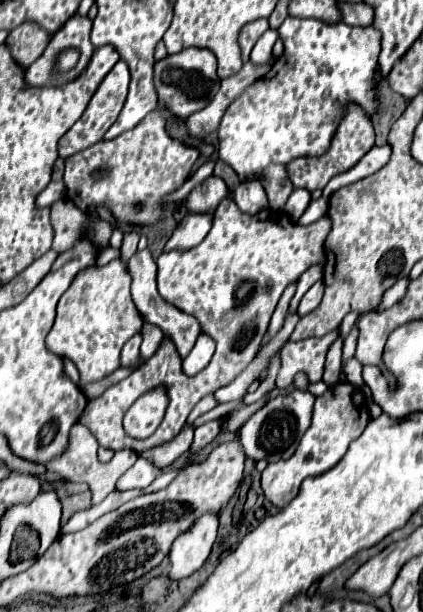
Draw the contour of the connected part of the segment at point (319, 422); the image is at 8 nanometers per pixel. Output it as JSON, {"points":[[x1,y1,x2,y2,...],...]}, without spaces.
{"points":[[337,383,337,385,329,387,321,397,315,399,311,427,309,427,309,431,305,431,297,451,287,461,269,463,267,469,261,473,261,487,263,487,265,497,273,505,283,509,289,501,293,501,297,497,297,489,305,477,321,475,321,473,329,471,331,467,335,467,335,463,341,461,341,457,347,453,347,447,351,445,351,441,355,441,363,433,369,419,371,419,369,407,367,407,367,401,363,399,359,387,355,387,351,383]]}

